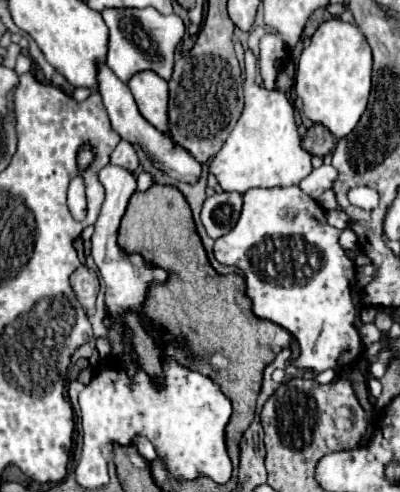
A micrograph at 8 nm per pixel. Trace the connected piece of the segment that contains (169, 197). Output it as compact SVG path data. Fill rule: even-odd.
M154 183L144 193L136 191L122 219L118 243L124 251L130 251L130 253L138 251L148 261L160 267L166 267L166 271L170 273L170 279L166 285L150 289L146 311L144 311L146 317L154 319L154 323L158 323L160 327L168 331L166 349L160 349L150 339L150 333L140 327L138 315L124 313L124 321L128 321L130 327L134 329L134 349L140 357L144 371L152 375L152 379L162 379L160 355L166 351L166 355L178 355L178 359L186 363L188 367L198 367L198 371L202 371L204 375L214 375L214 379L222 379L226 387L228 385L234 387L238 379L238 395L226 393L230 395L230 401L234 403L234 415L230 417L230 423L226 427L226 445L230 451L230 459L234 461L234 467L238 469L238 461L240 461L238 439L242 439L242 433L250 427L254 419L256 399L262 387L262 373L266 365L274 361L276 353L288 347L290 333L284 327L266 319L258 319L252 313L252 301L246 295L246 281L242 275L236 275L236 273L220 275L214 271L214 267L210 265L206 257L206 249L196 233L196 227L192 231L190 205L176 187ZM230 303L232 303L232 313L230 313ZM176 335L188 339L190 353L198 355L200 361L194 357L188 363L184 359L184 353L176 353L168 345L168 341ZM234 335L238 335L238 339ZM216 353L222 353L222 359L224 359L224 367L220 375L216 375L210 365L210 359Z

